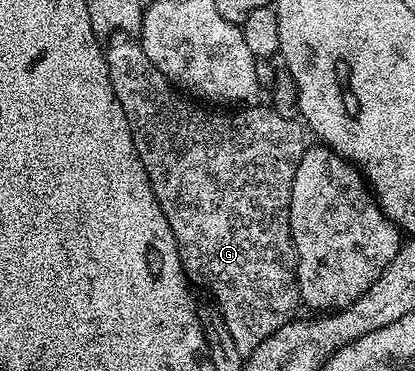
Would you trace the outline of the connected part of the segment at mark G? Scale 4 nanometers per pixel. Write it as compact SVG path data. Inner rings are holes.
M133 39L110 40L105 49L105 62L111 75L111 87L127 115L135 151L147 171L147 179L155 191L155 199L159 199L159 207L163 207L163 215L167 215L167 223L171 223L171 231L177 240L177 250L181 252L181 265L185 268L185 276L190 282L197 284L198 281L199 284L209 288L210 295L217 300L216 312L224 317L227 331L231 331L231 339L235 339L235 347L242 355L252 355L255 347L263 343L263 339L270 337L279 326L284 325L296 314L293 312L296 311L301 301L301 292L297 286L297 249L293 246L293 236L289 226L289 204L295 171L307 148L306 130L302 122L292 117L279 115L271 107L241 107L236 111L214 111L178 92L169 78L161 74L159 67L155 67L155 63L147 59L141 44Z

